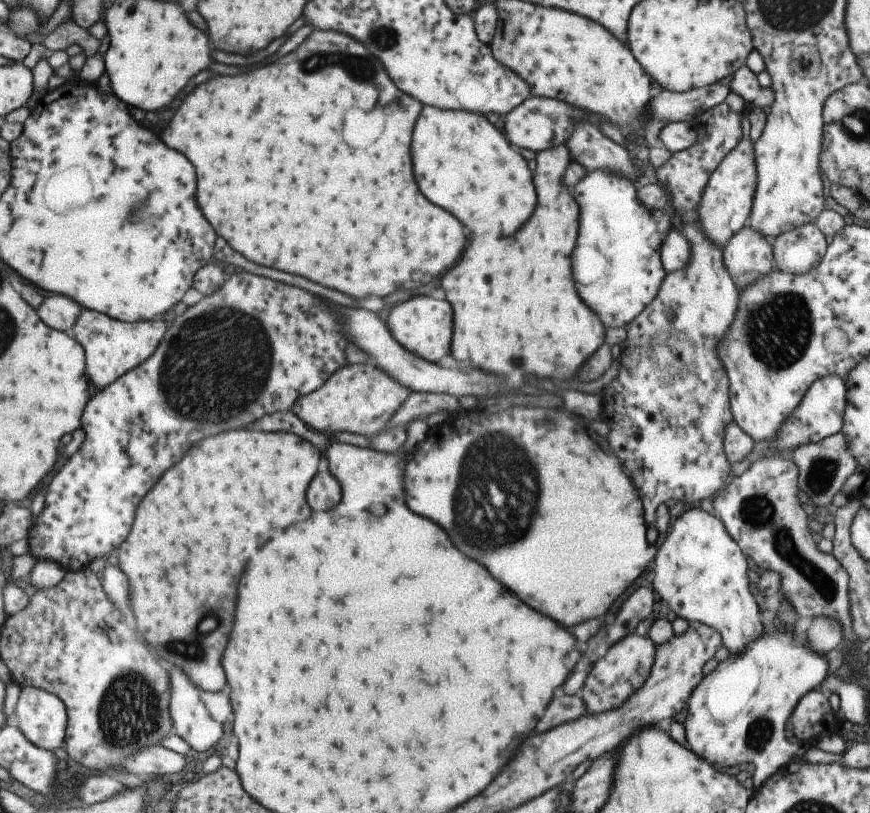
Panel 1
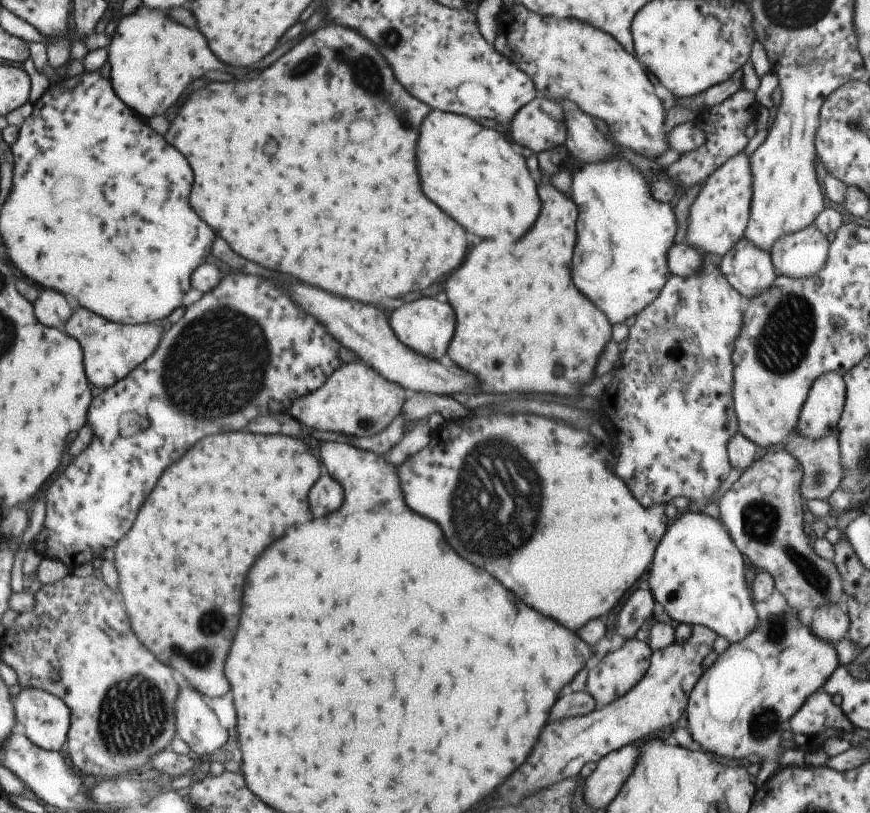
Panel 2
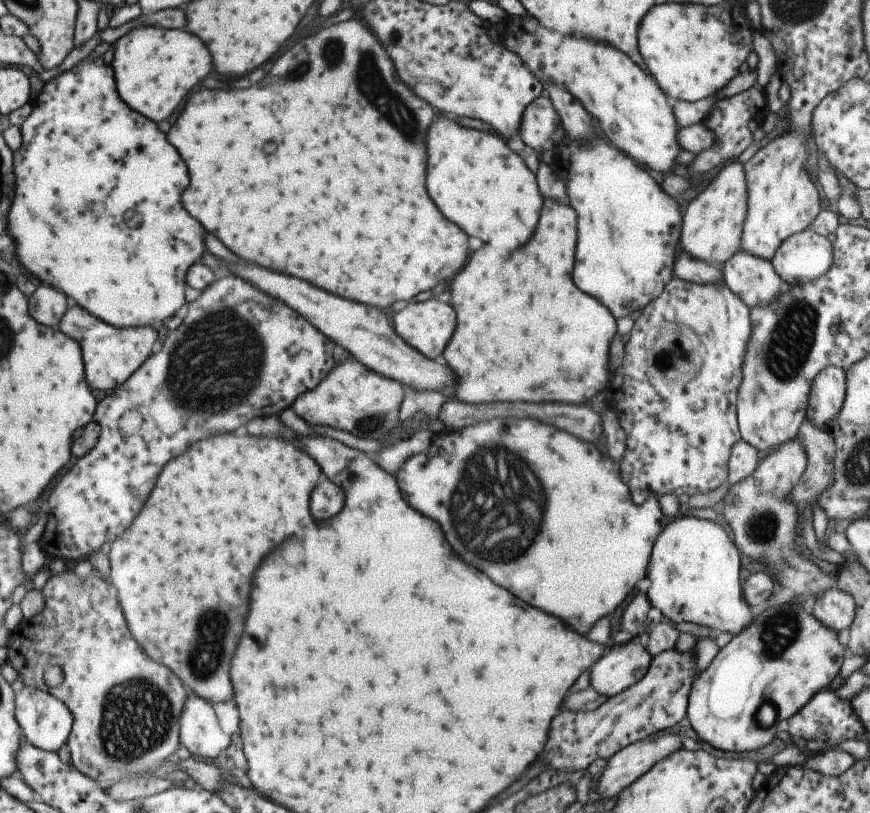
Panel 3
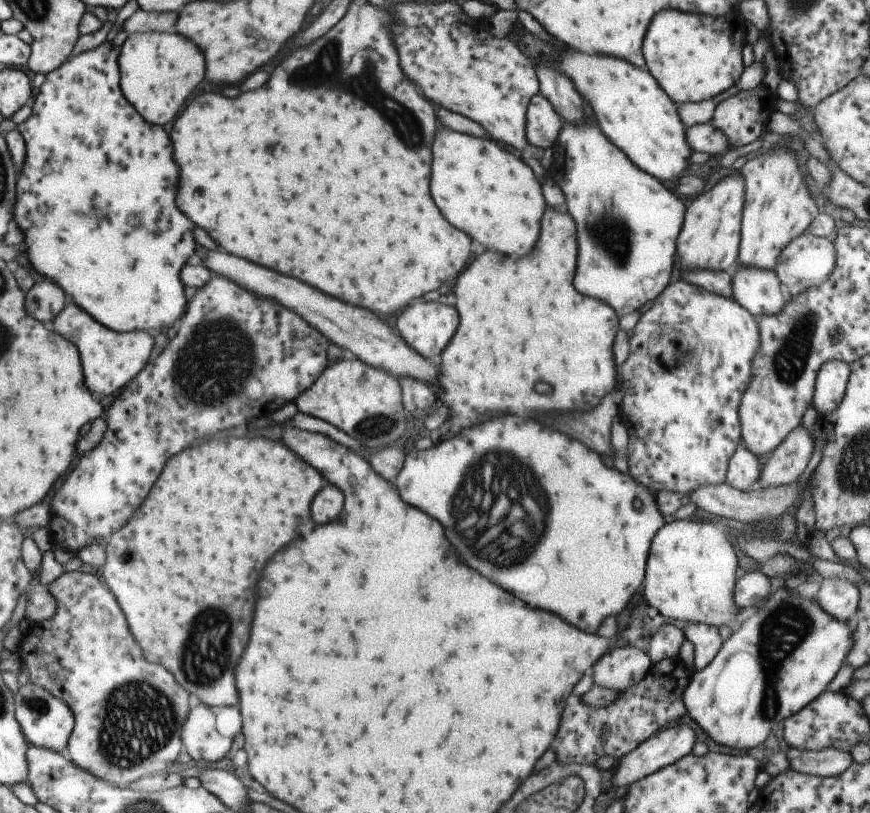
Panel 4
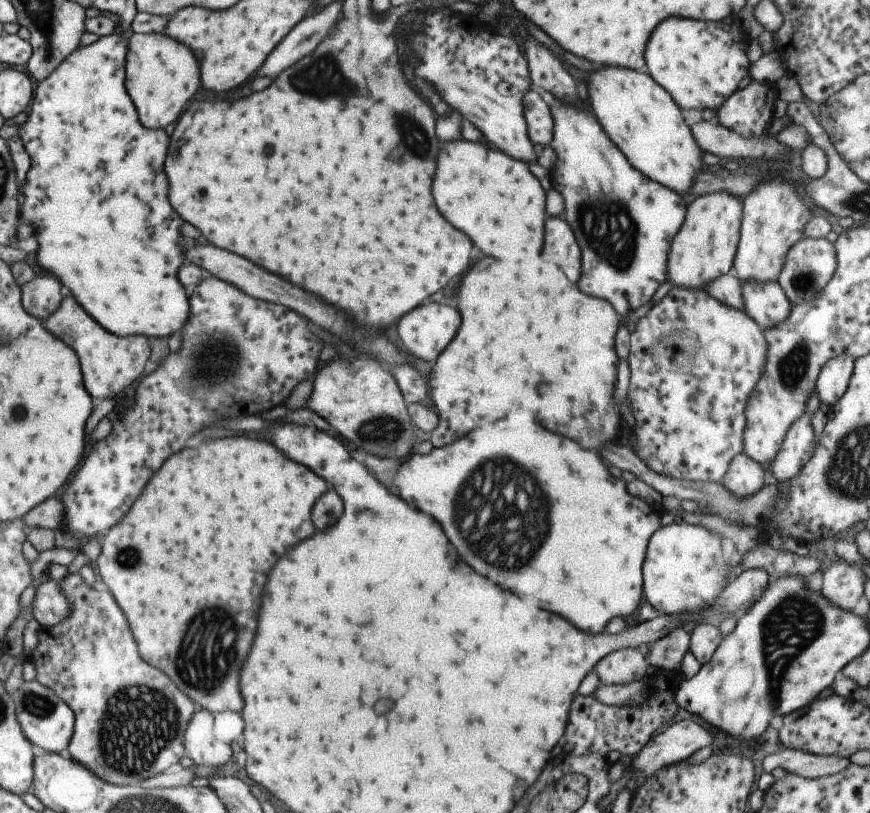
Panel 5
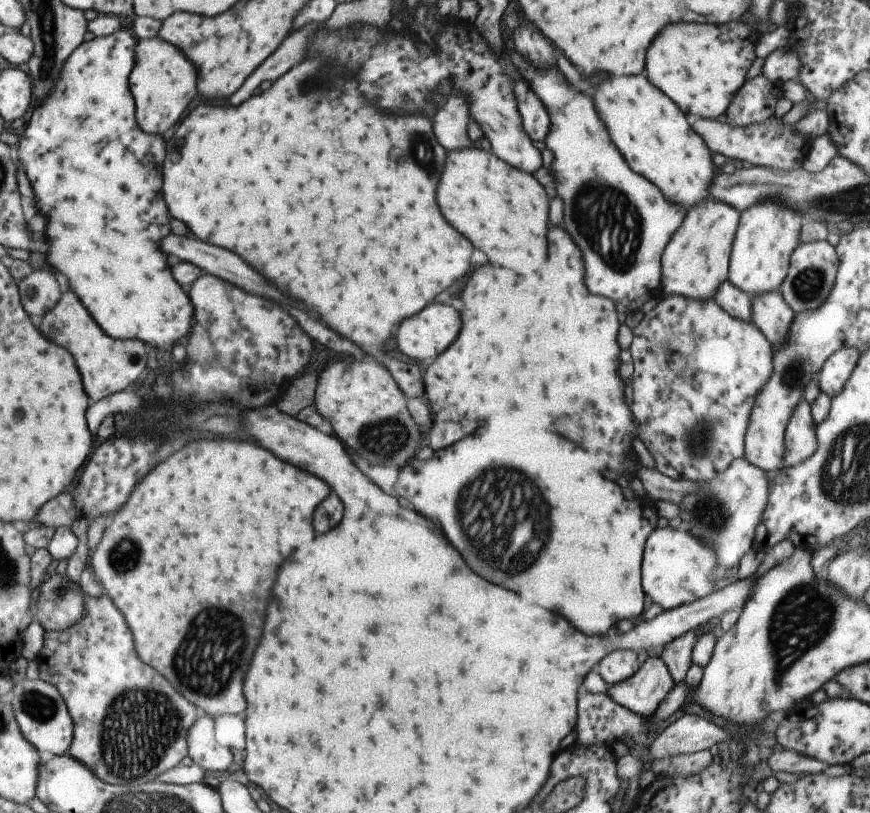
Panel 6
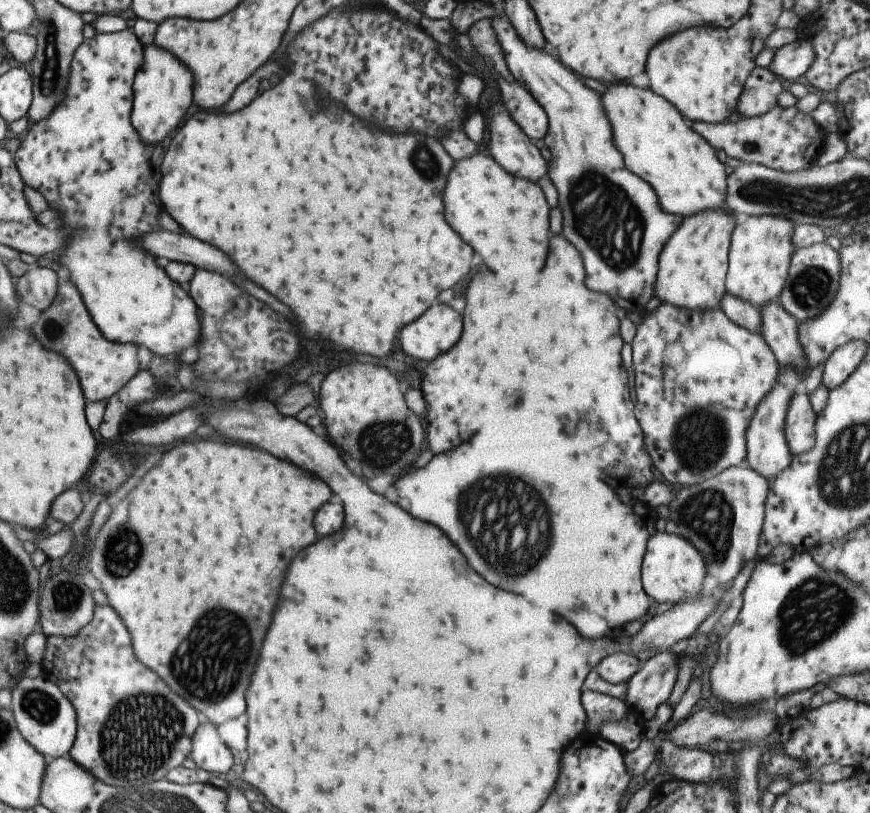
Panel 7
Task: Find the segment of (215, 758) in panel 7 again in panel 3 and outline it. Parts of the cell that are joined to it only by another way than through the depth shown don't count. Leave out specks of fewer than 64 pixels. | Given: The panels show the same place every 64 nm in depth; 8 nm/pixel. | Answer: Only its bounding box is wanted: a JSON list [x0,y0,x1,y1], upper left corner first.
[179,694,231,758]

